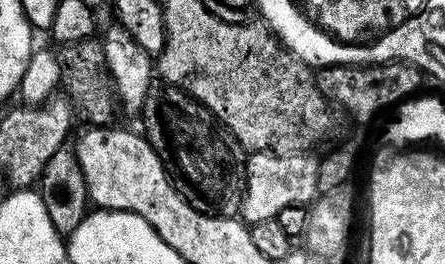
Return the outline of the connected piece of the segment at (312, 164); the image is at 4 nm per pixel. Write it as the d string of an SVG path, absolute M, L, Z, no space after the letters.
M255 152L246 160L246 193L242 196L240 216L251 226L275 219L285 207L309 205L318 195L318 160L313 155L277 156L274 152Z

